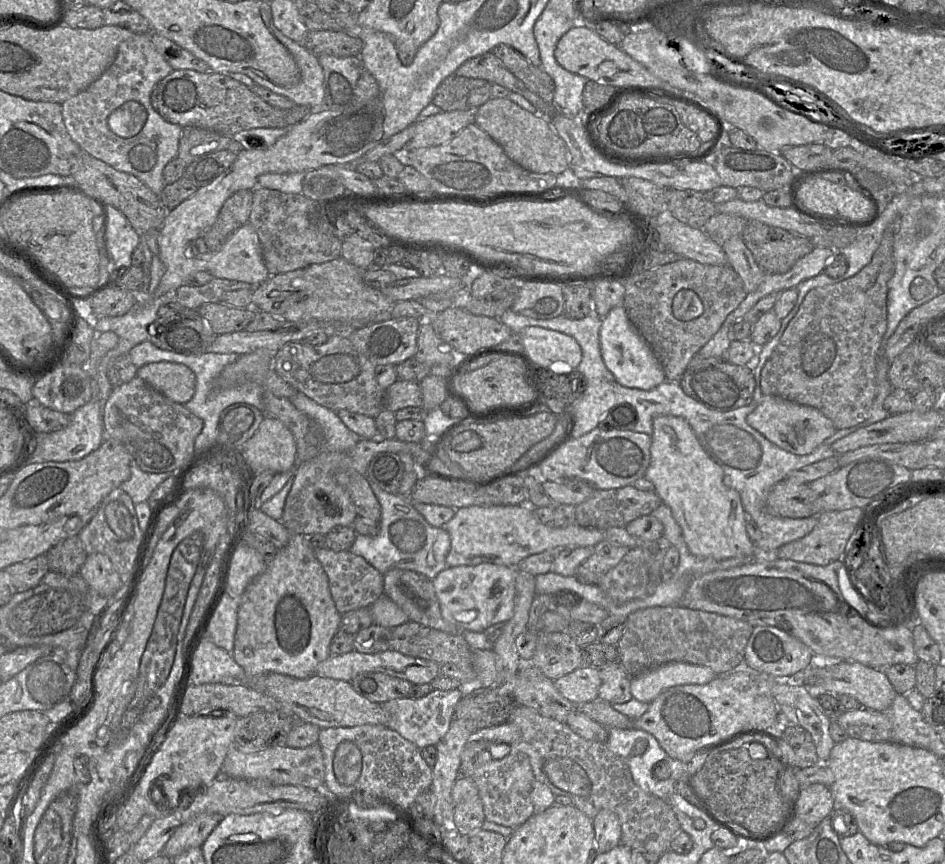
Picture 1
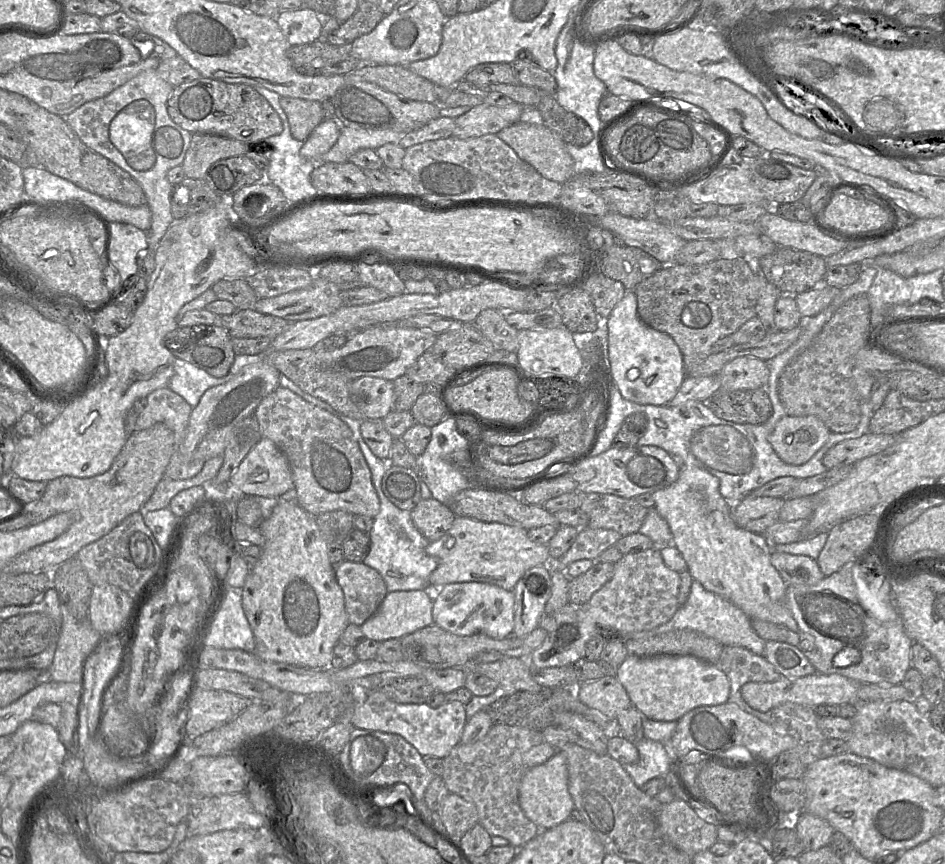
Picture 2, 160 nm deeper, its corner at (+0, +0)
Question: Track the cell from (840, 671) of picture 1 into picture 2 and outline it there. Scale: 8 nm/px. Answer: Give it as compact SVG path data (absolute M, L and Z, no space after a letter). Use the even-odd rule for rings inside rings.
M816 672L797 679L781 677L775 682L746 683L742 687L742 697L751 708L761 712L767 712L787 702L812 708L825 704L841 706L842 704L859 704L858 690L861 685L859 682L840 674L821 674Z

